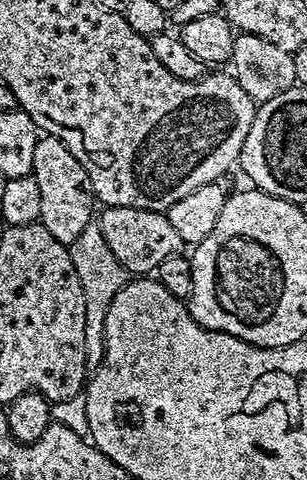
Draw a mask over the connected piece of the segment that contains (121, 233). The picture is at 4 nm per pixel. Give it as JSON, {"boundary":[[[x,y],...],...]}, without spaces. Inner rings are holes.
{"boundary":[[[116,205],[104,208],[104,213],[97,217],[97,224],[109,251],[131,275],[151,275],[162,261],[170,257],[178,257],[184,252],[185,246],[181,235],[169,224],[166,212],[154,213],[148,209],[137,207],[117,207]]]}

